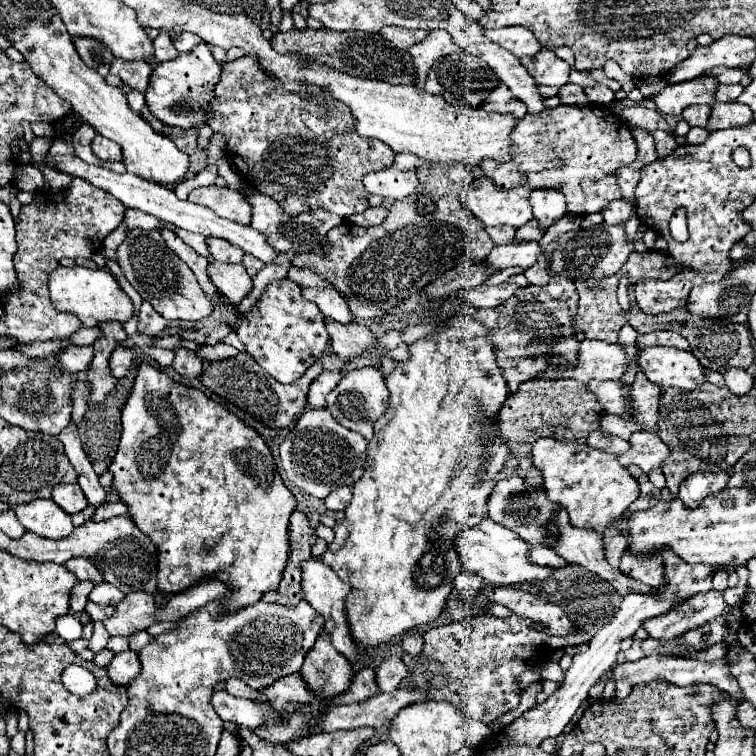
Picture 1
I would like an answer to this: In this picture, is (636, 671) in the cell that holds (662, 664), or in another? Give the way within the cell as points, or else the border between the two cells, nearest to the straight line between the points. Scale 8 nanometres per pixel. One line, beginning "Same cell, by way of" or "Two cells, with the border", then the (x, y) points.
Same cell, by way of (649, 671)

